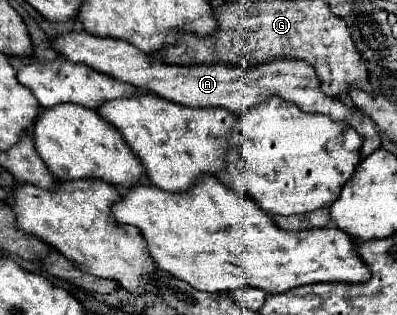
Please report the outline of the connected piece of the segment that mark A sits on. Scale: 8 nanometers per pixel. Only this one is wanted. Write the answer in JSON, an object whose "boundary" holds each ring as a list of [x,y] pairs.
{"boundary":[[[72,32],[52,40],[56,52],[66,56],[72,62],[88,64],[102,74],[108,74],[116,80],[128,82],[142,92],[154,92],[166,100],[178,102],[182,106],[218,106],[226,108],[234,114],[244,112],[250,106],[260,104],[268,96],[280,96],[292,104],[296,104],[302,112],[320,112],[334,118],[334,122],[348,124],[350,116],[358,110],[356,106],[344,104],[340,98],[330,98],[322,94],[318,74],[308,62],[298,62],[296,58],[274,58],[274,62],[262,62],[262,66],[238,68],[238,66],[224,66],[224,64],[190,64],[190,66],[176,66],[164,64],[162,60],[154,58],[152,54],[144,54],[136,46],[116,40],[116,38],[100,38],[88,32]]]}

